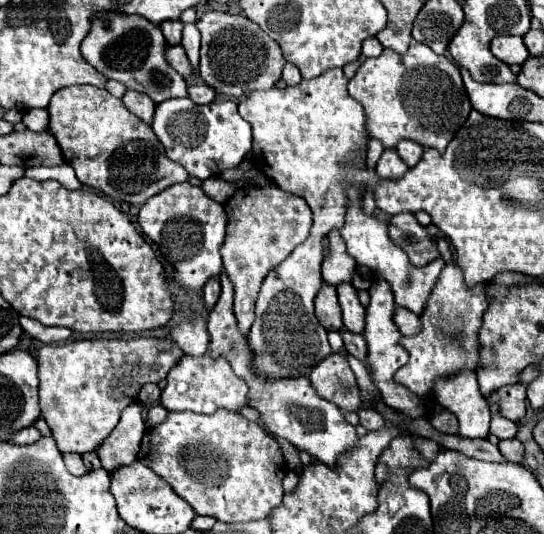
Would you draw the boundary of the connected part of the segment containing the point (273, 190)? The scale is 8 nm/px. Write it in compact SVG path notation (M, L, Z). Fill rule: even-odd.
M269 183L265 187L257 185L241 187L225 203L225 211L227 211L227 237L221 247L223 271L227 273L235 289L233 309L239 321L239 331L247 335L255 319L255 301L263 279L271 269L285 261L299 243L307 239L309 229L313 225L313 213L301 197L279 189L275 183Z

